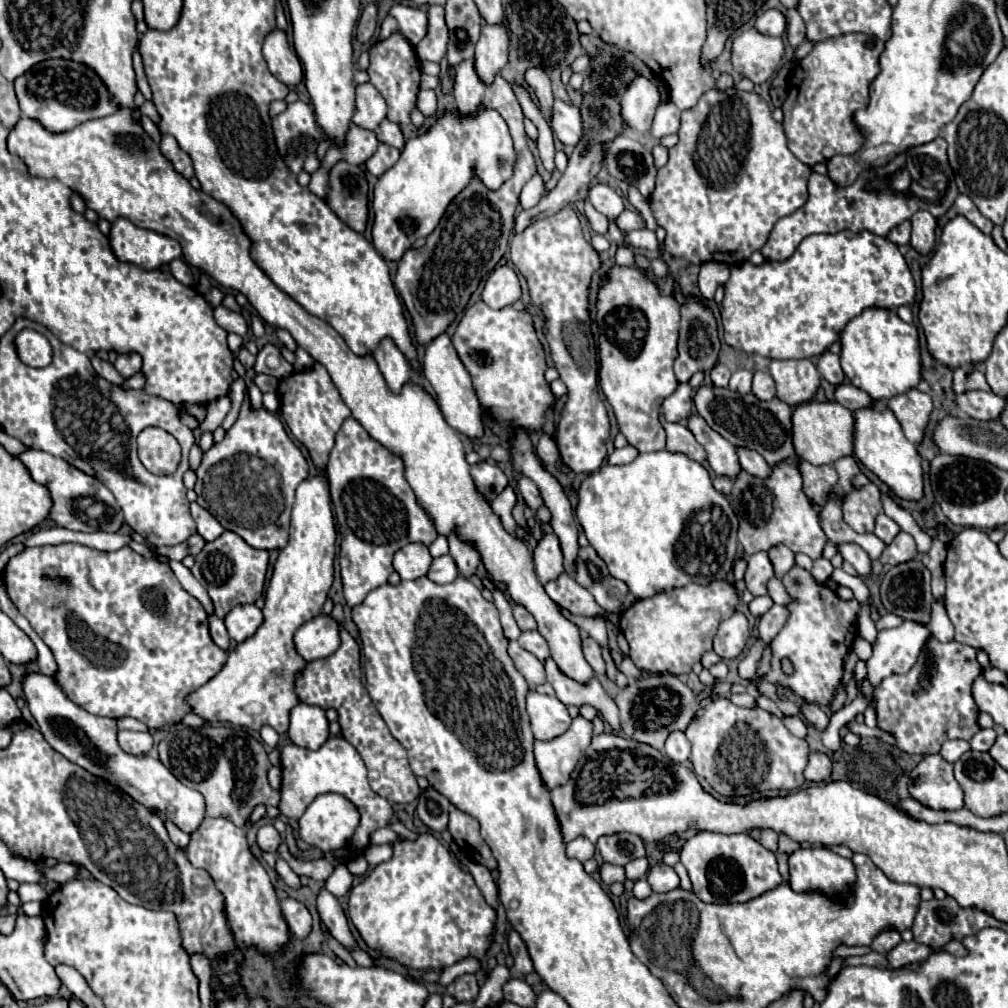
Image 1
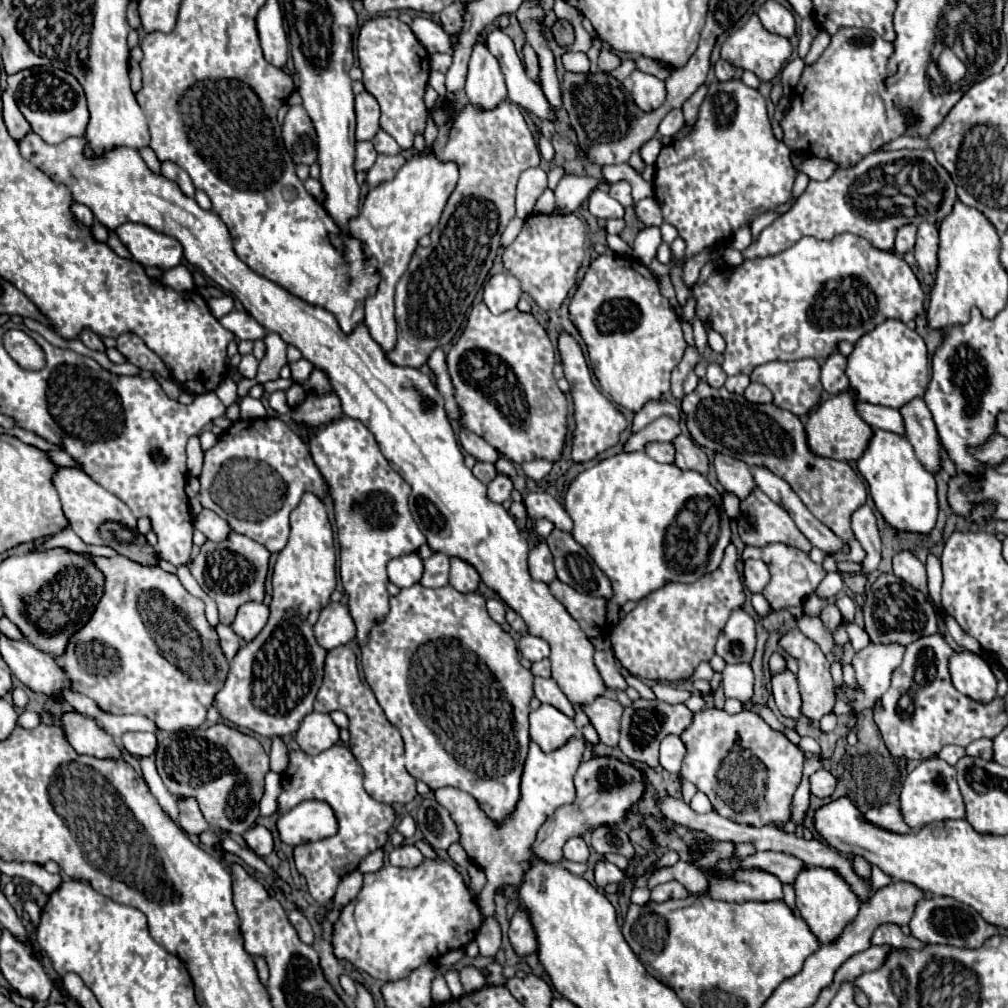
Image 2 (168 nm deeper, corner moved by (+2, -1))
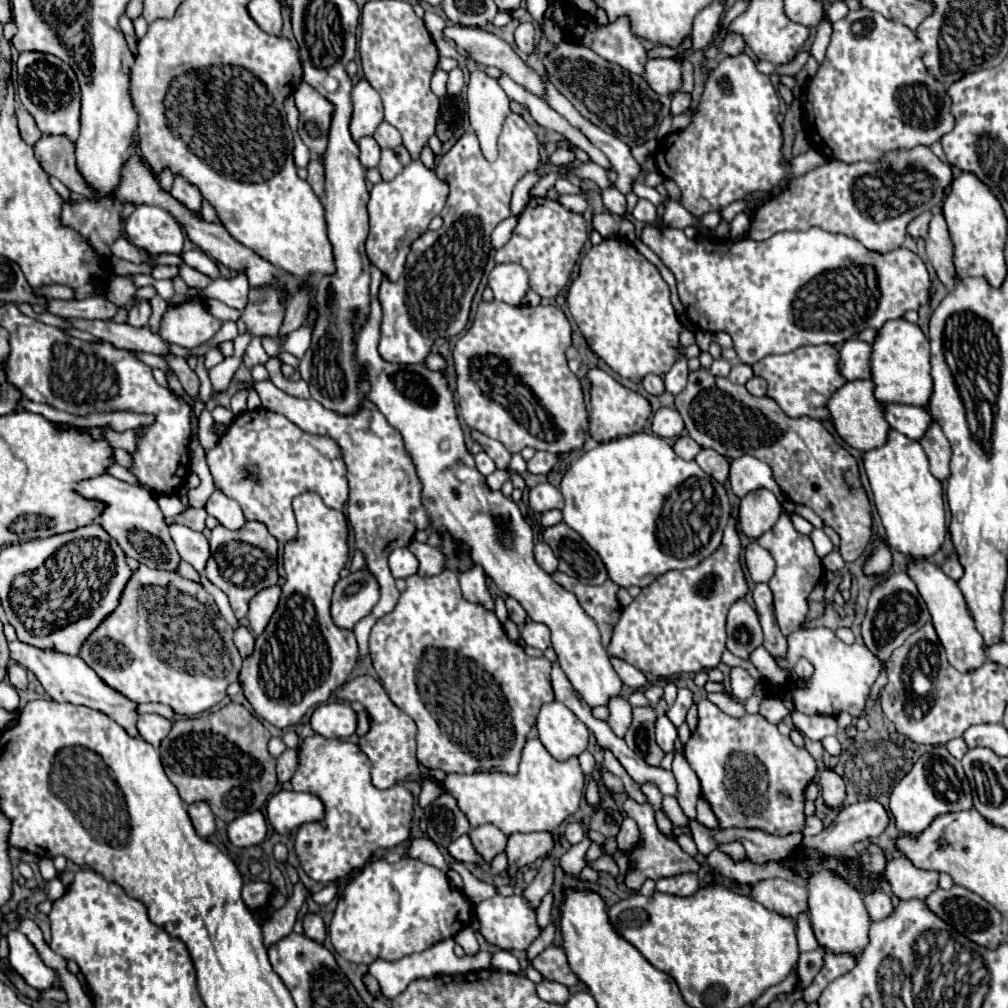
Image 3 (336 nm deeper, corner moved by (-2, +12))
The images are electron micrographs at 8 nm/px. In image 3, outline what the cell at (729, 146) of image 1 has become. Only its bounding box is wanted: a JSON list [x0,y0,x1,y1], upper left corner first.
[654,54,786,218]

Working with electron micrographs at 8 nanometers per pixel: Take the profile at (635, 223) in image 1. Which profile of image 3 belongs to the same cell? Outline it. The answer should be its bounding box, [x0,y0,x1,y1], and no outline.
[592,212,620,238]

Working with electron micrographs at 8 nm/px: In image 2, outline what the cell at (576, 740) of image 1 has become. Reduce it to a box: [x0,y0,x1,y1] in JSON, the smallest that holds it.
[434,735,584,919]

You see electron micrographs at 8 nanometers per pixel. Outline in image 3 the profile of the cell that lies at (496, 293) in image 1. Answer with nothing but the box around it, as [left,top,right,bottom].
[488,264,528,304]

